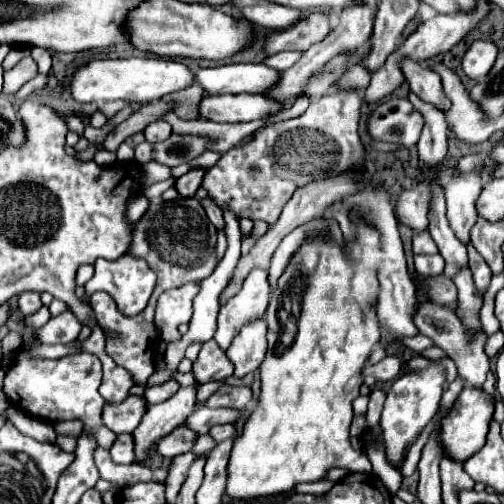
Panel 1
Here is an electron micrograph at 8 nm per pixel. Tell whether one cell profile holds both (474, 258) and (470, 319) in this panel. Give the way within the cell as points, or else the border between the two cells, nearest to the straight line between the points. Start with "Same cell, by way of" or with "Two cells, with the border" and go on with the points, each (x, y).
Two cells, with the border (468, 267), (471, 271), (473, 282), (477, 287), (477, 292), (480, 293), (480, 297), (483, 297)

